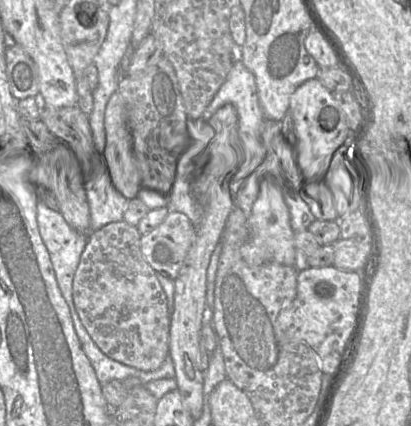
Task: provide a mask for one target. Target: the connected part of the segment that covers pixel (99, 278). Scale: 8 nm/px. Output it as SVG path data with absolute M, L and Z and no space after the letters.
M122 219L89 232L73 279L73 301L83 326L105 355L152 371L168 355L171 318L166 293L141 252L137 225Z

